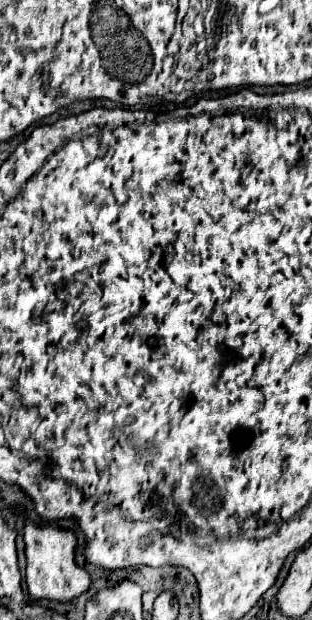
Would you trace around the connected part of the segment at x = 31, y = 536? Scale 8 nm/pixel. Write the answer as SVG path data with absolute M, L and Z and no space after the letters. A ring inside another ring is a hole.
M26 522L24 528L24 542L26 542L26 582L28 592L34 600L72 600L90 588L90 576L74 562L74 548L76 536L72 530L60 528L38 528L32 522Z

